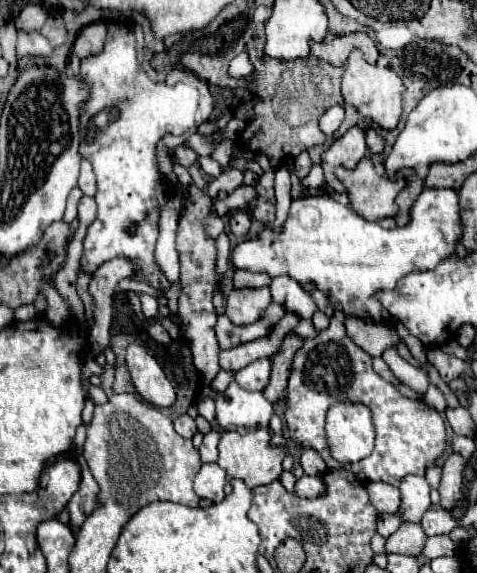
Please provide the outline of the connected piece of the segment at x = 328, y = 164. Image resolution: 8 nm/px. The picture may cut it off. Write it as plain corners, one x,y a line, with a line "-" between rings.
352,126
346,134
334,140
334,144
322,154
322,168
326,174
326,184
334,192
346,192
344,184
336,178
334,170
338,166
354,168
362,156
366,156
366,134
364,128

